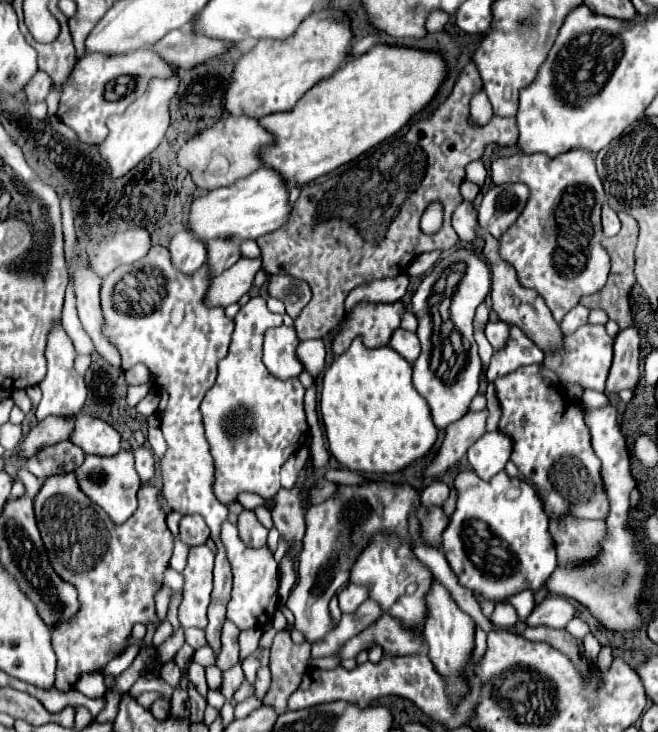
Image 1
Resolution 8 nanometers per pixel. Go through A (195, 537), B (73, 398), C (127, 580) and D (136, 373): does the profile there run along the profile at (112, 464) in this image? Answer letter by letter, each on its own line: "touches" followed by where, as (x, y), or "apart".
A: apart
B: apart
C: touches (103, 508)
D: apart

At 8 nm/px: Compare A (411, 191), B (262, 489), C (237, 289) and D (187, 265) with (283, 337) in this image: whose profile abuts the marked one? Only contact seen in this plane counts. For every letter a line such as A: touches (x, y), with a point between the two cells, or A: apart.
A: touches (296, 333)
B: touches (265, 364)
C: apart
D: apart

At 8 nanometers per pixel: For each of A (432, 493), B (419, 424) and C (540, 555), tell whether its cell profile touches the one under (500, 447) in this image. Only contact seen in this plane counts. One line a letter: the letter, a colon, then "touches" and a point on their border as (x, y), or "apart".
A: apart
B: apart
C: touches (482, 478)

